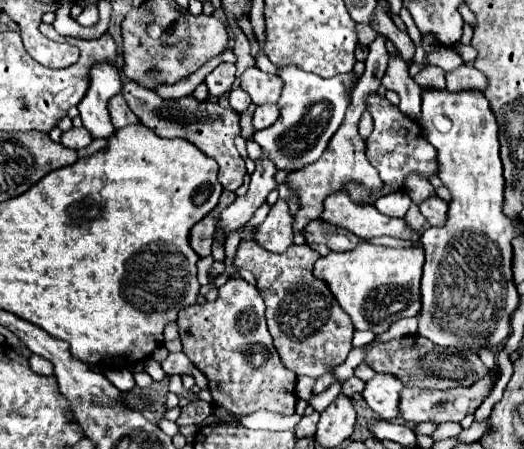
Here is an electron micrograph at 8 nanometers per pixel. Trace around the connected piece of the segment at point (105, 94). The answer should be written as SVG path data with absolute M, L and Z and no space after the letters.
M97 63L97 67L89 71L89 79L91 87L77 109L81 113L83 127L93 139L109 139L115 133L115 127L109 119L107 103L109 97L121 91L121 79L115 65L109 63Z

